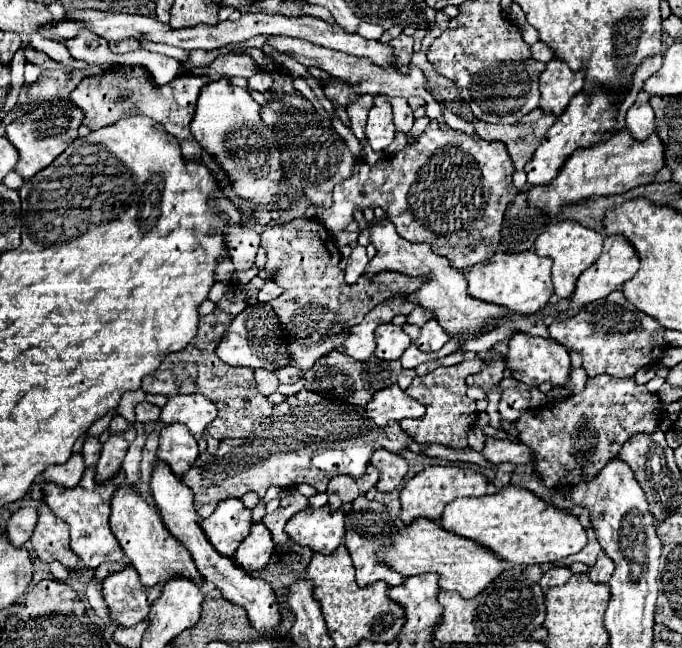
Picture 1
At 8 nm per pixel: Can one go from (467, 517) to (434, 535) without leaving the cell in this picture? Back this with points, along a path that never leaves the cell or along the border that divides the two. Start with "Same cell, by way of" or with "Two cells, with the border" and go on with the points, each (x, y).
Two cells, with the border (439, 521), (446, 531), (451, 531), (456, 535), (460, 535), (460, 537), (472, 539), (472, 541), (484, 545), (485, 548), (491, 549)

